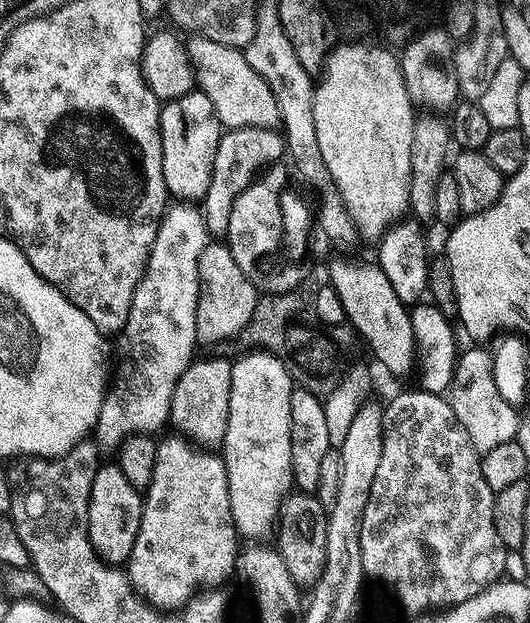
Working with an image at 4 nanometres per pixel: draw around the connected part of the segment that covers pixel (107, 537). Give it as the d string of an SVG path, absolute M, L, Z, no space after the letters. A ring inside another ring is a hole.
M99 465L96 480L92 480L92 496L88 500L88 536L92 540L92 548L105 562L129 563L132 544L136 544L136 532L140 532L142 500L143 495L136 488L132 488L132 484L128 484L128 479L124 477L124 472L120 472L118 465Z

